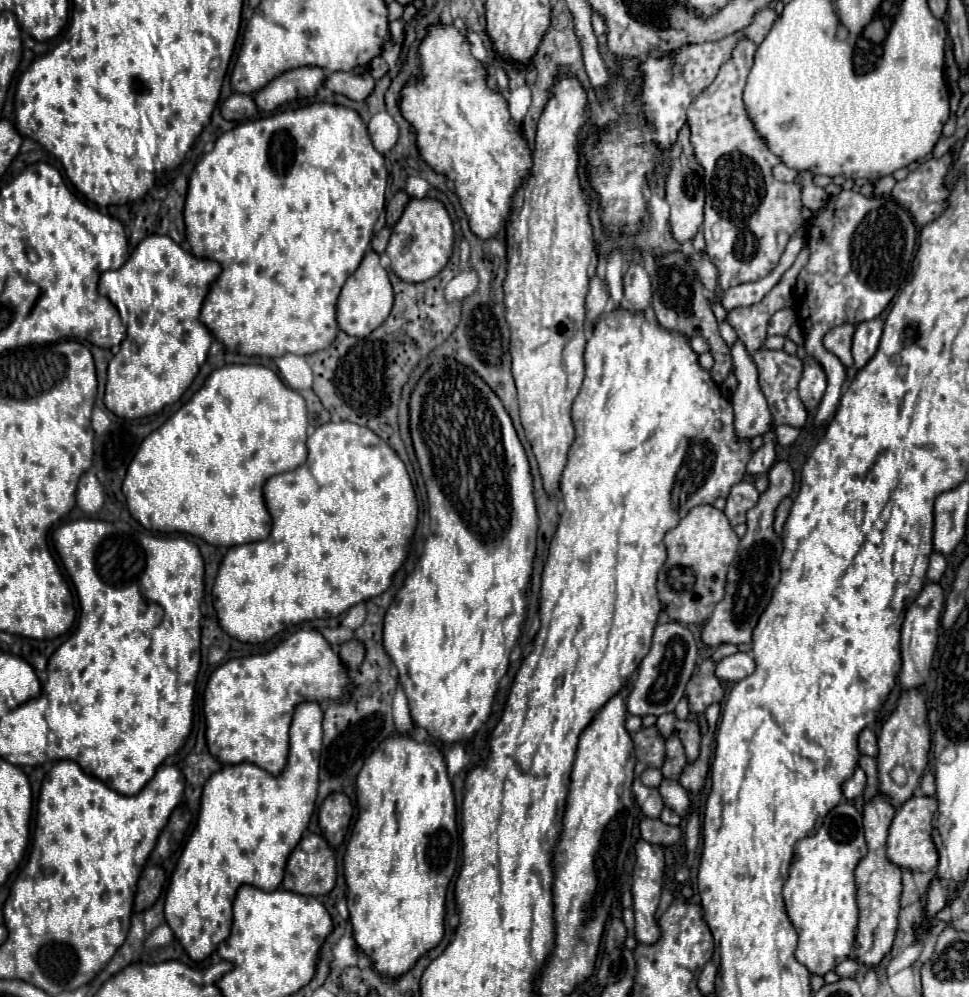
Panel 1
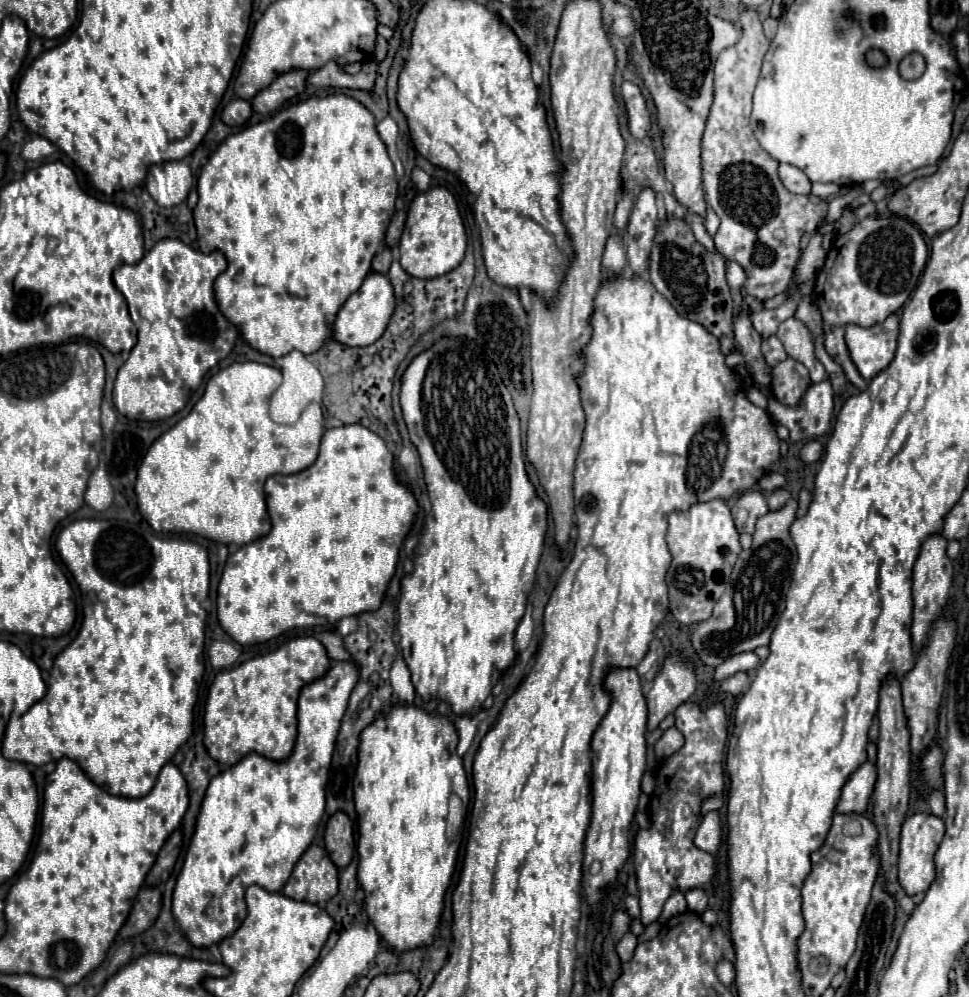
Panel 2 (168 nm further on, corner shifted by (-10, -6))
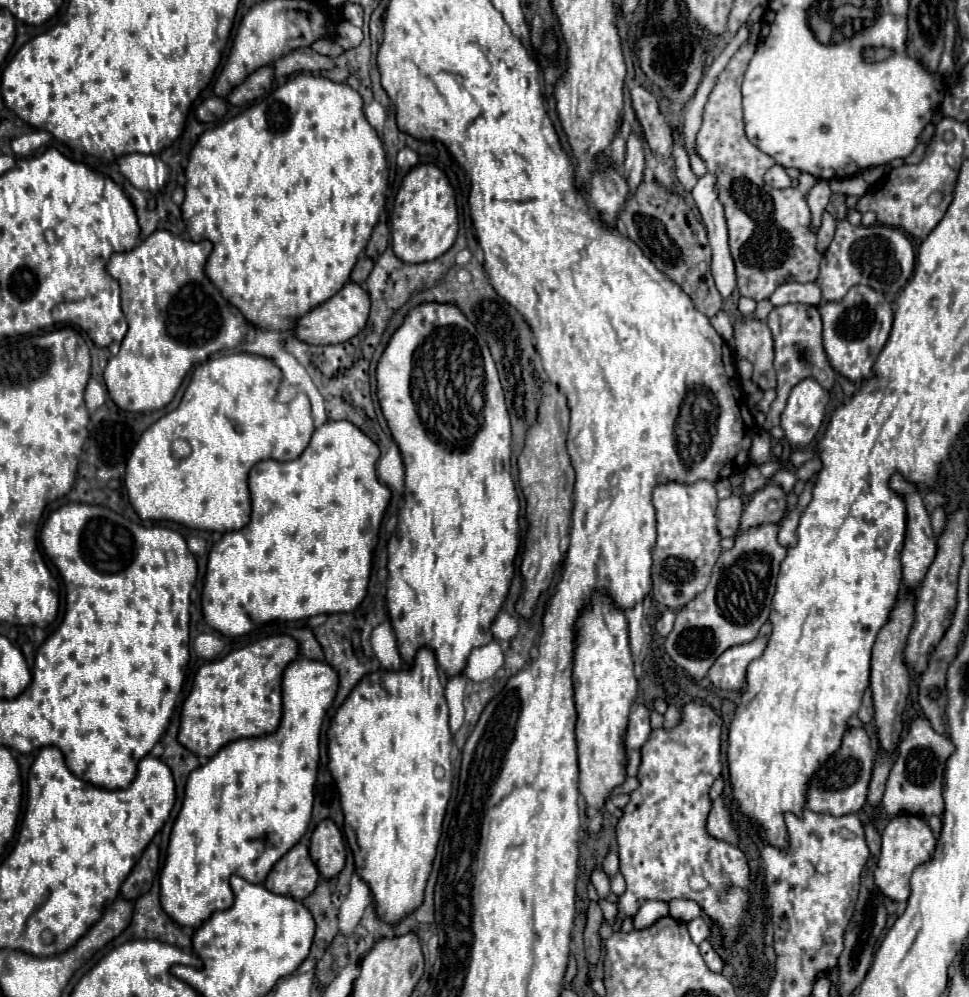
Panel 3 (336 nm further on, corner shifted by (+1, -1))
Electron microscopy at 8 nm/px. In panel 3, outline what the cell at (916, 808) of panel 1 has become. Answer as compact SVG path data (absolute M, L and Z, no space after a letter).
M896 815L896 817L892 817L890 823L886 825L884 833L882 833L882 853L878 859L878 867L874 871L876 885L880 887L880 891L896 903L906 901L910 895L912 871L920 863L930 859L930 853L934 853L934 845L936 845L936 837L932 833L932 829L928 827L928 823L920 815Z

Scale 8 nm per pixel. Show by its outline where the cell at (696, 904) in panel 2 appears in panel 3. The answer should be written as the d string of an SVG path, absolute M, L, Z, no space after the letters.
M674 899L670 901L670 915L678 921L692 921L696 919L698 915L702 913L702 907L696 903L696 901L690 901L690 899Z

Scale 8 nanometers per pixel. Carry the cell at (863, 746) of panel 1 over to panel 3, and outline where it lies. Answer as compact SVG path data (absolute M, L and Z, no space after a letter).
M866 691L864 693L864 701L862 701L862 707L860 707L860 711L858 711L858 717L864 721L864 723L870 723L870 719L872 719L872 697L870 697L870 691Z

